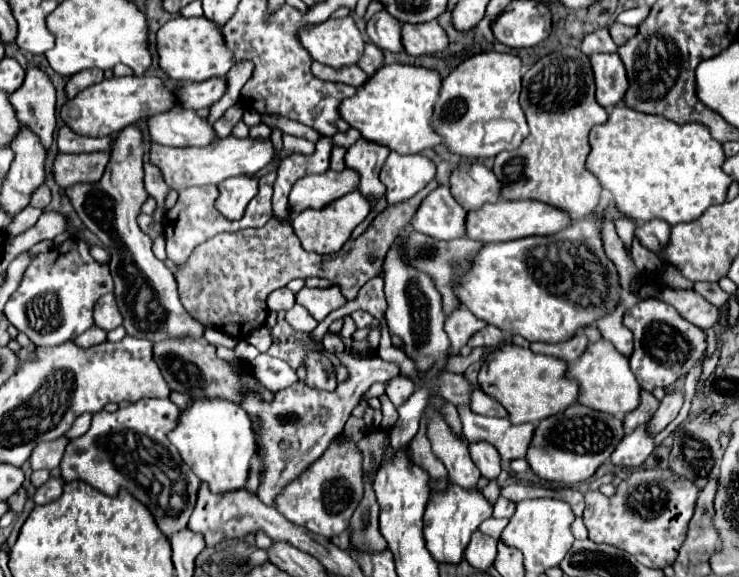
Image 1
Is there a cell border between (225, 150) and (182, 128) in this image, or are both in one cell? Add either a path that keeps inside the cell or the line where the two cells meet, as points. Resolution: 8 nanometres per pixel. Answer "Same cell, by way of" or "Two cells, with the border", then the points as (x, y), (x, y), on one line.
Two cells, with the border (151, 141), (159, 144), (164, 144), (168, 147), (182, 148), (187, 146), (207, 147), (208, 145), (211, 145), (214, 141), (219, 140)

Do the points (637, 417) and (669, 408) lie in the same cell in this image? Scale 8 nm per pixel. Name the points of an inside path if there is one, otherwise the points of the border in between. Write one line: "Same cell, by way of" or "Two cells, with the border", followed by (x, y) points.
Two cells, with the border (646, 425), (646, 423), (648, 423), (648, 421), (651, 421), (651, 418), (655, 415), (656, 409), (659, 409), (660, 401)

